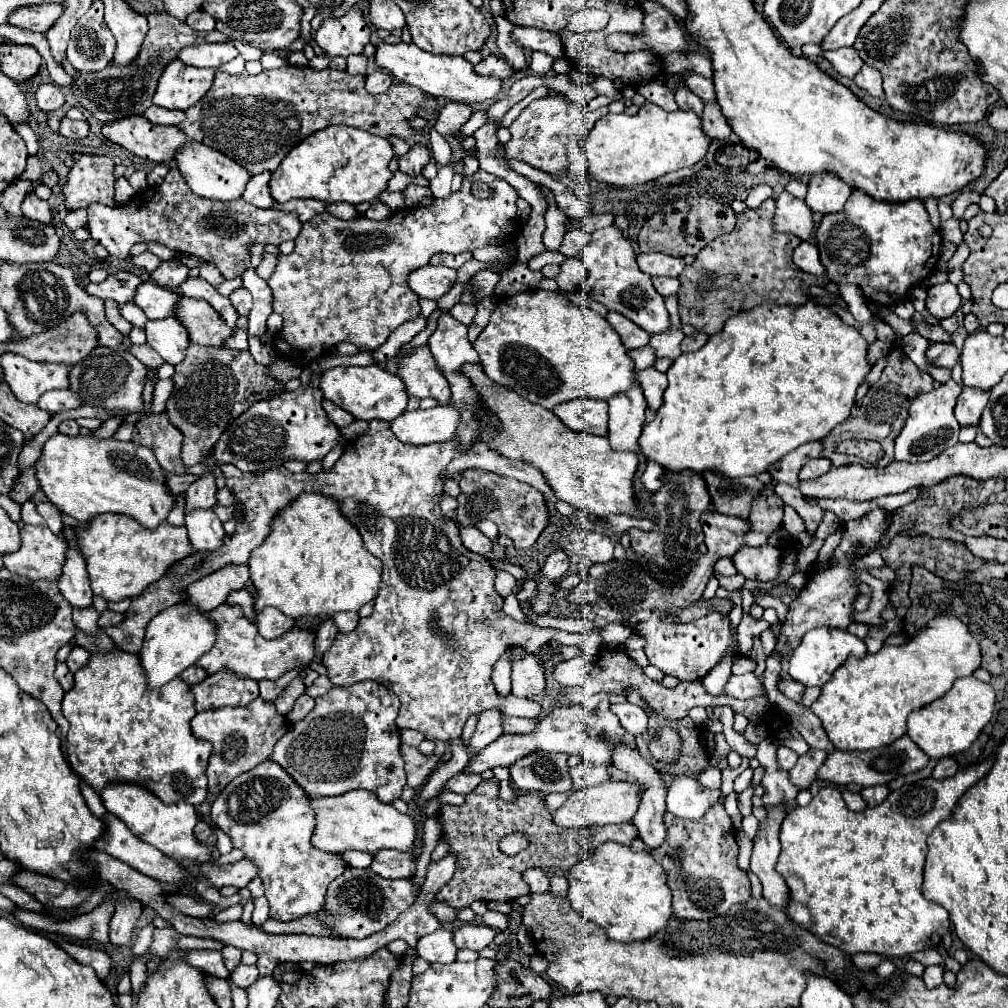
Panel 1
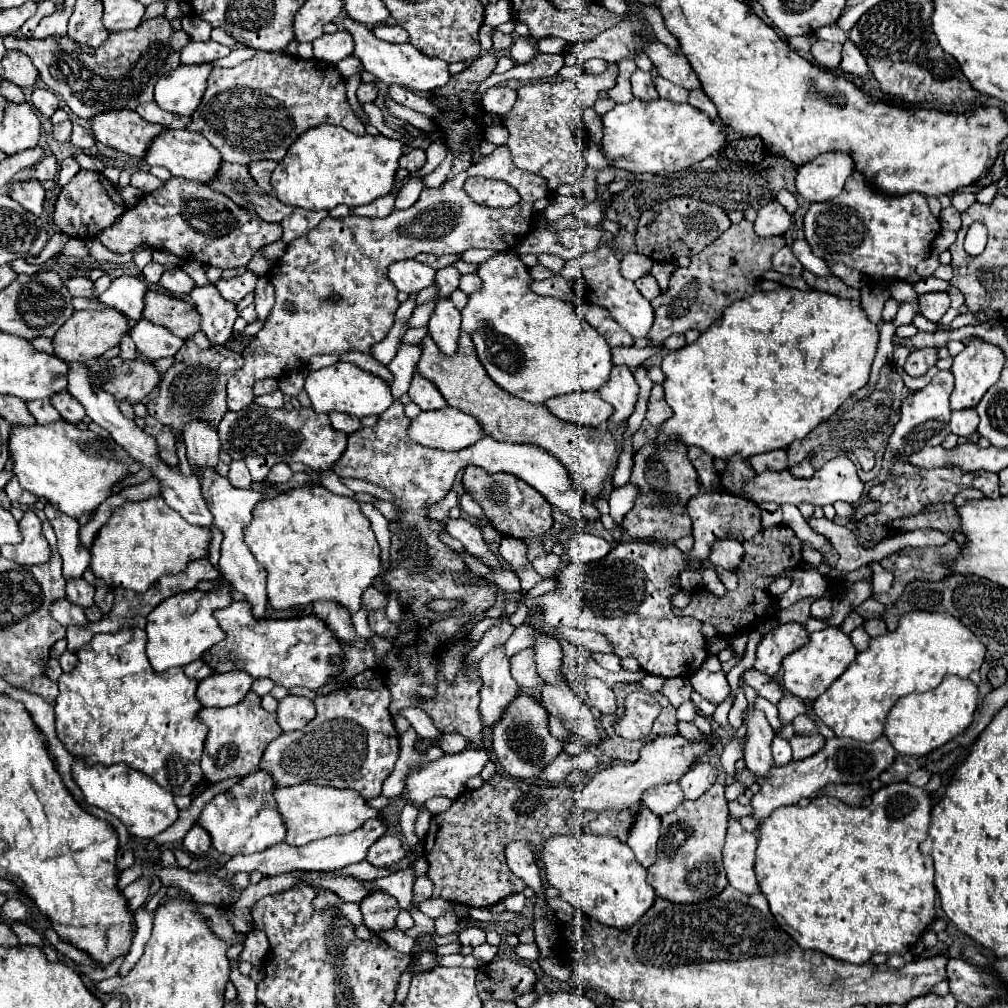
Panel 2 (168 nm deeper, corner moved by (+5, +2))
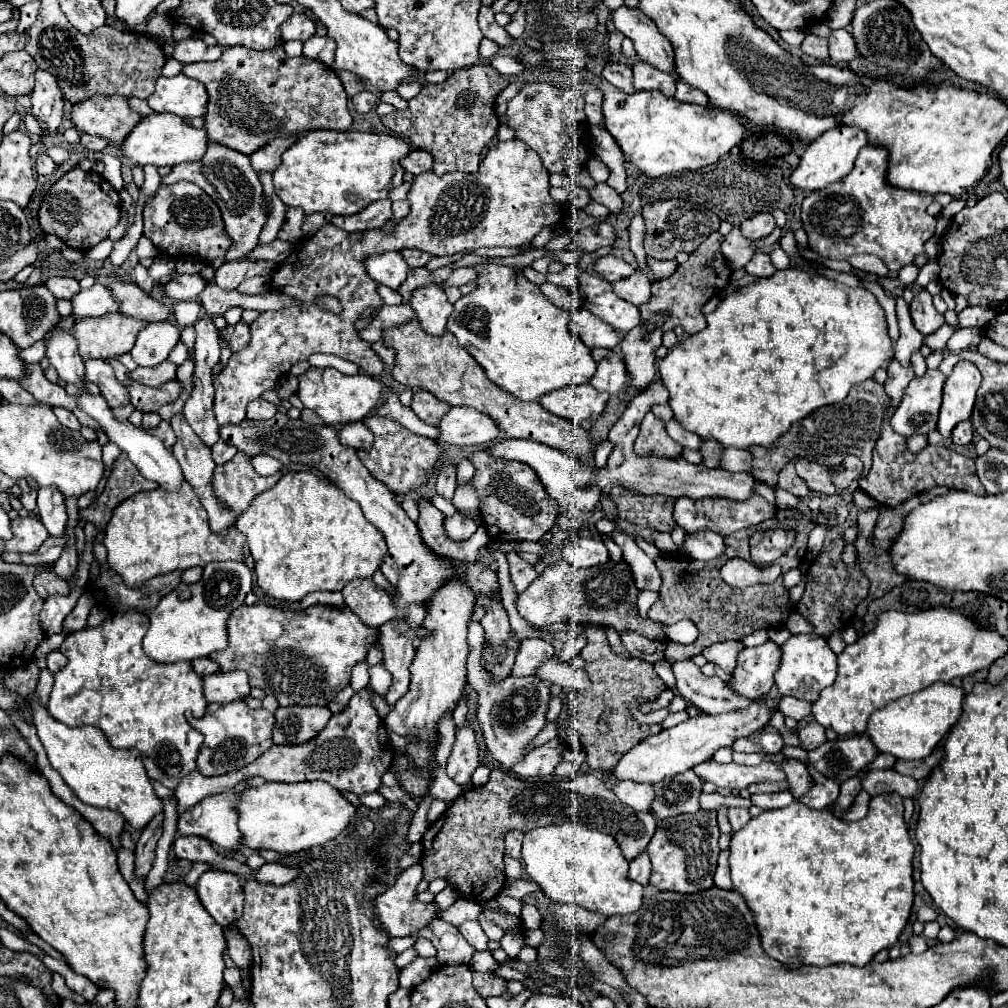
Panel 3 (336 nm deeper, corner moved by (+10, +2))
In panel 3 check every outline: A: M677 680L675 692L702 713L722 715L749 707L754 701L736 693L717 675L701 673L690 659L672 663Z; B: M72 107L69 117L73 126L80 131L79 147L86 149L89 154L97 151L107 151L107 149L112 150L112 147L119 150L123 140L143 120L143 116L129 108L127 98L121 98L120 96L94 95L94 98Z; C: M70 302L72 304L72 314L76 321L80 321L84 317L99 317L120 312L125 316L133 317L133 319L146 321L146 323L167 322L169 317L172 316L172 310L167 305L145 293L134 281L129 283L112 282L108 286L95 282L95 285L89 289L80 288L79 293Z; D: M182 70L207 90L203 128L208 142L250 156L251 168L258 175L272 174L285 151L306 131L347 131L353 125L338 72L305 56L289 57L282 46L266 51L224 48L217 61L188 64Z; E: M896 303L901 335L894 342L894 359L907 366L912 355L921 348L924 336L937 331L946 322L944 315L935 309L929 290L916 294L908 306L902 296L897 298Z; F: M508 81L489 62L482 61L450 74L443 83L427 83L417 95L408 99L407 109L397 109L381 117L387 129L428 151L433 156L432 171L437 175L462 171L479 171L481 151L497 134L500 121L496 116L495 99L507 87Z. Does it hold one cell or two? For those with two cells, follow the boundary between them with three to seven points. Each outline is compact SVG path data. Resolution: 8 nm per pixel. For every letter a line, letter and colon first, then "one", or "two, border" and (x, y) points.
A: one
B: two, border (80, 133), (86, 132), (101, 137), (108, 148)
C: two, border (108, 286), (114, 299), (119, 304), (120, 311)
D: two, border (295, 138), (279, 138), (271, 141), (250, 156)
E: two, border (908, 306), (910, 319), (923, 336)
F: one

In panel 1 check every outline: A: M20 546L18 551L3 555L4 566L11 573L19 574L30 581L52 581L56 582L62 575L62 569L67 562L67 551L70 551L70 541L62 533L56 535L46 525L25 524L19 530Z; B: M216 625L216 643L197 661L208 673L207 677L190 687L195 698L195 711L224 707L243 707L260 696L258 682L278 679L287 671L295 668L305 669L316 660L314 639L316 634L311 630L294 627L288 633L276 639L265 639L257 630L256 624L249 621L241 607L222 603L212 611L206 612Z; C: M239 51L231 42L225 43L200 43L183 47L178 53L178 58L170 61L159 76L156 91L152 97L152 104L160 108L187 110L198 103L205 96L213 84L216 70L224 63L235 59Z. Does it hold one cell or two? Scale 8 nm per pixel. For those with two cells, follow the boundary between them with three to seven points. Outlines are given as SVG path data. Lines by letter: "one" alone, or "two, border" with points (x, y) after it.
A: one
B: two, border (208, 674), (223, 669), (240, 676), (247, 676), (257, 682)
C: two, border (178, 59), (188, 65), (216, 69)

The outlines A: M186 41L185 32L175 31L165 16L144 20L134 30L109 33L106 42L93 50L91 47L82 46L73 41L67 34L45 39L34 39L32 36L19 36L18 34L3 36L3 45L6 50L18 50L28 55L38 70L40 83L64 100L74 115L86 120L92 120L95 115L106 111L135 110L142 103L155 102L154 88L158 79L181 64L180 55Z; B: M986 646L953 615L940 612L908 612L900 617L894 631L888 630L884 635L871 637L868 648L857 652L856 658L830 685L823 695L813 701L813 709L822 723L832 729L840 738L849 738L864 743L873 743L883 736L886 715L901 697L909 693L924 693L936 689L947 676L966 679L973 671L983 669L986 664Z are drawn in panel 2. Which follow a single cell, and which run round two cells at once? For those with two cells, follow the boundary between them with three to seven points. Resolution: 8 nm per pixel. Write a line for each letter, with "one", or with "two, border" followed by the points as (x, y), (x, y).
A: one
B: one

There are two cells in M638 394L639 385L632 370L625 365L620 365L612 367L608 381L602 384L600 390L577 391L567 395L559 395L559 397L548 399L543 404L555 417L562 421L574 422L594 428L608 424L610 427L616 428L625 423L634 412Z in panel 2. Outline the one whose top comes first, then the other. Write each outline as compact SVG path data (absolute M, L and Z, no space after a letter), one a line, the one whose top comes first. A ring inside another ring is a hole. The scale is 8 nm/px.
M625 365L613 366L608 381L602 384L599 392L602 399L614 407L608 425L616 428L625 423L634 412L639 385L630 368Z
M599 390L559 395L543 404L562 421L594 428L608 424L614 411L614 407L602 399Z

